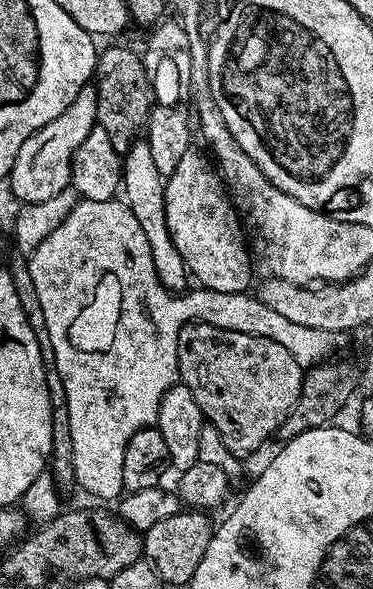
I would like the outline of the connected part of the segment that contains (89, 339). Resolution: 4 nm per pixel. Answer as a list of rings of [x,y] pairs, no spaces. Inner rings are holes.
[[[115,198],[104,202],[92,202],[91,200],[79,199],[74,209],[36,246],[34,253],[28,258],[32,283],[36,285],[36,298],[40,298],[40,306],[44,309],[44,322],[48,322],[48,334],[52,338],[52,350],[56,358],[56,370],[60,370],[60,378],[64,382],[64,394],[68,398],[68,422],[72,430],[72,458],[74,459],[75,478],[77,487],[83,488],[90,496],[95,496],[95,501],[111,502],[117,501],[124,492],[124,450],[132,438],[142,428],[157,425],[160,402],[164,394],[179,379],[178,374],[178,335],[184,322],[201,322],[203,324],[215,324],[224,330],[236,330],[240,334],[252,334],[256,338],[272,338],[279,346],[284,346],[292,358],[296,358],[303,370],[312,368],[333,357],[334,352],[341,346],[344,340],[343,333],[329,332],[328,330],[312,330],[308,326],[300,326],[296,322],[288,322],[276,310],[264,306],[264,302],[257,295],[249,291],[244,292],[212,292],[208,288],[195,287],[195,292],[189,294],[168,294],[166,289],[159,285],[156,278],[156,270],[152,266],[152,250],[148,246],[148,238],[144,238],[144,230],[140,230],[140,222],[136,222],[136,214],[121,199]]]

